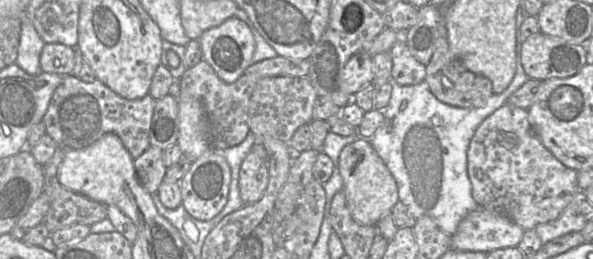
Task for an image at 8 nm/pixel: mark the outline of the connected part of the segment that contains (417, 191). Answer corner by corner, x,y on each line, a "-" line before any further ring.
516,18
517,21
517,32
516,32
516,37
517,37
517,46
516,46
516,72
515,75
509,84
509,86
501,93
501,94
492,94
487,102
485,103
484,106
479,107
479,108
459,108
459,107
454,107
450,106
448,104
445,104
441,101
439,101
429,90
428,84
424,82
424,80
416,85
410,85
410,86
401,86
398,83
391,81
392,82
392,90
391,90
391,96
389,103
387,107
383,110
383,116
384,116
384,121
382,122
382,125
379,127
379,129
375,132
375,134
372,137
369,138
361,138
361,139
366,139
368,140
372,147
375,149
376,153
379,155
379,157
383,160
385,165
387,166
388,170
394,177
396,184
397,184
397,189
398,189
398,199
400,202
402,202
406,208
409,216
413,218
413,220
417,220
418,218
422,216
429,216
432,218
439,228
452,237
454,233
457,230
457,227
459,223
472,211
476,210
478,207
477,203
472,197
472,186
471,182
468,177
468,171
467,171
467,152
468,152
468,147
470,144
470,141
472,137
475,134
476,129
478,126
489,116
491,115
494,111
496,111
498,108
501,106
507,104
508,98
513,94
517,89
519,89
526,81
528,76
525,74
525,71
521,65
520,59
517,56
517,48
518,48
518,42
522,42
521,39
521,31
518,31
518,18

